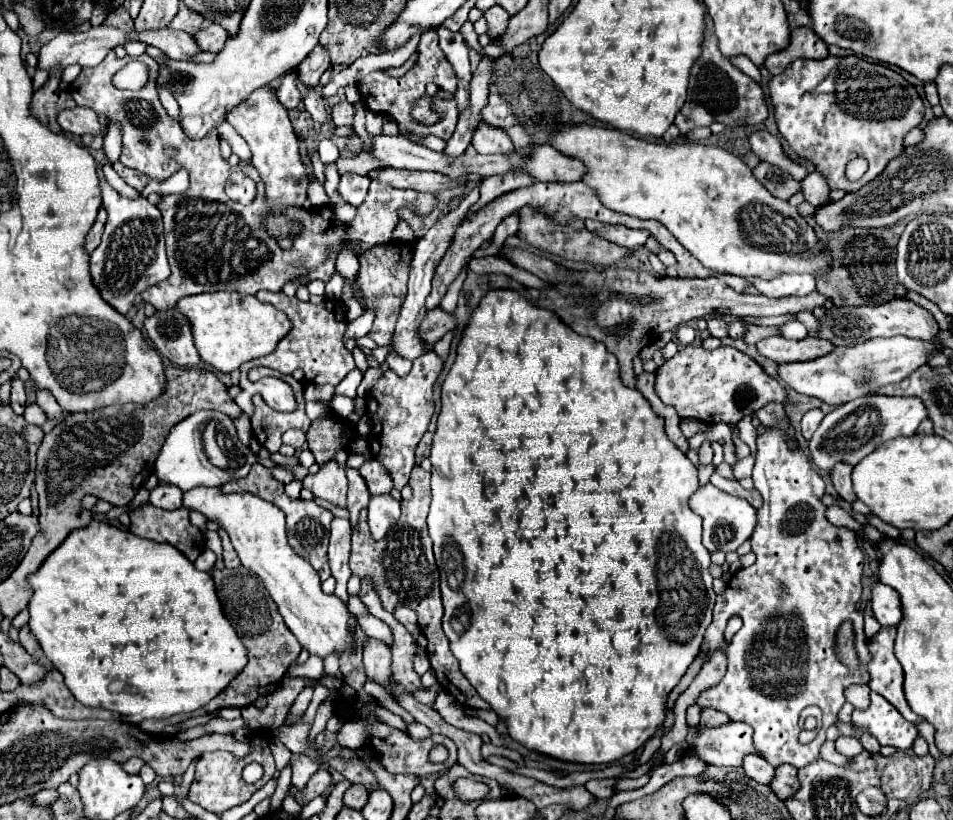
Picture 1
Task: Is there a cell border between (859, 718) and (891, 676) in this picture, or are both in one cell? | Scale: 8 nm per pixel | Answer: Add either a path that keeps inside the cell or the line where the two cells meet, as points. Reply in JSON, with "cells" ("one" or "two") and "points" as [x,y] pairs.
{"cells":"two","points":[[872,691],[883,696],[887,702],[890,702],[901,713],[905,720],[912,722],[917,727]]}

